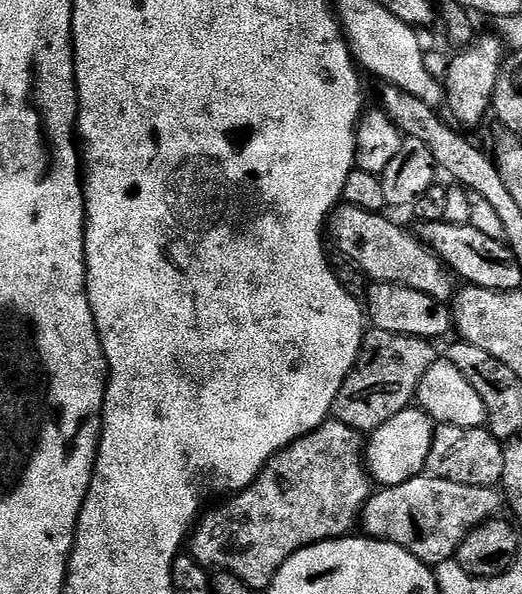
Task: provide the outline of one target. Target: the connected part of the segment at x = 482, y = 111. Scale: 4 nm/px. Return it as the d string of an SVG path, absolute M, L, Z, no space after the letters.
M495 33L480 34L468 47L450 56L451 64L447 75L441 80L445 96L445 111L460 128L479 127L483 123L483 118L492 114L495 86L499 80L499 69L503 66L504 58L505 44Z

